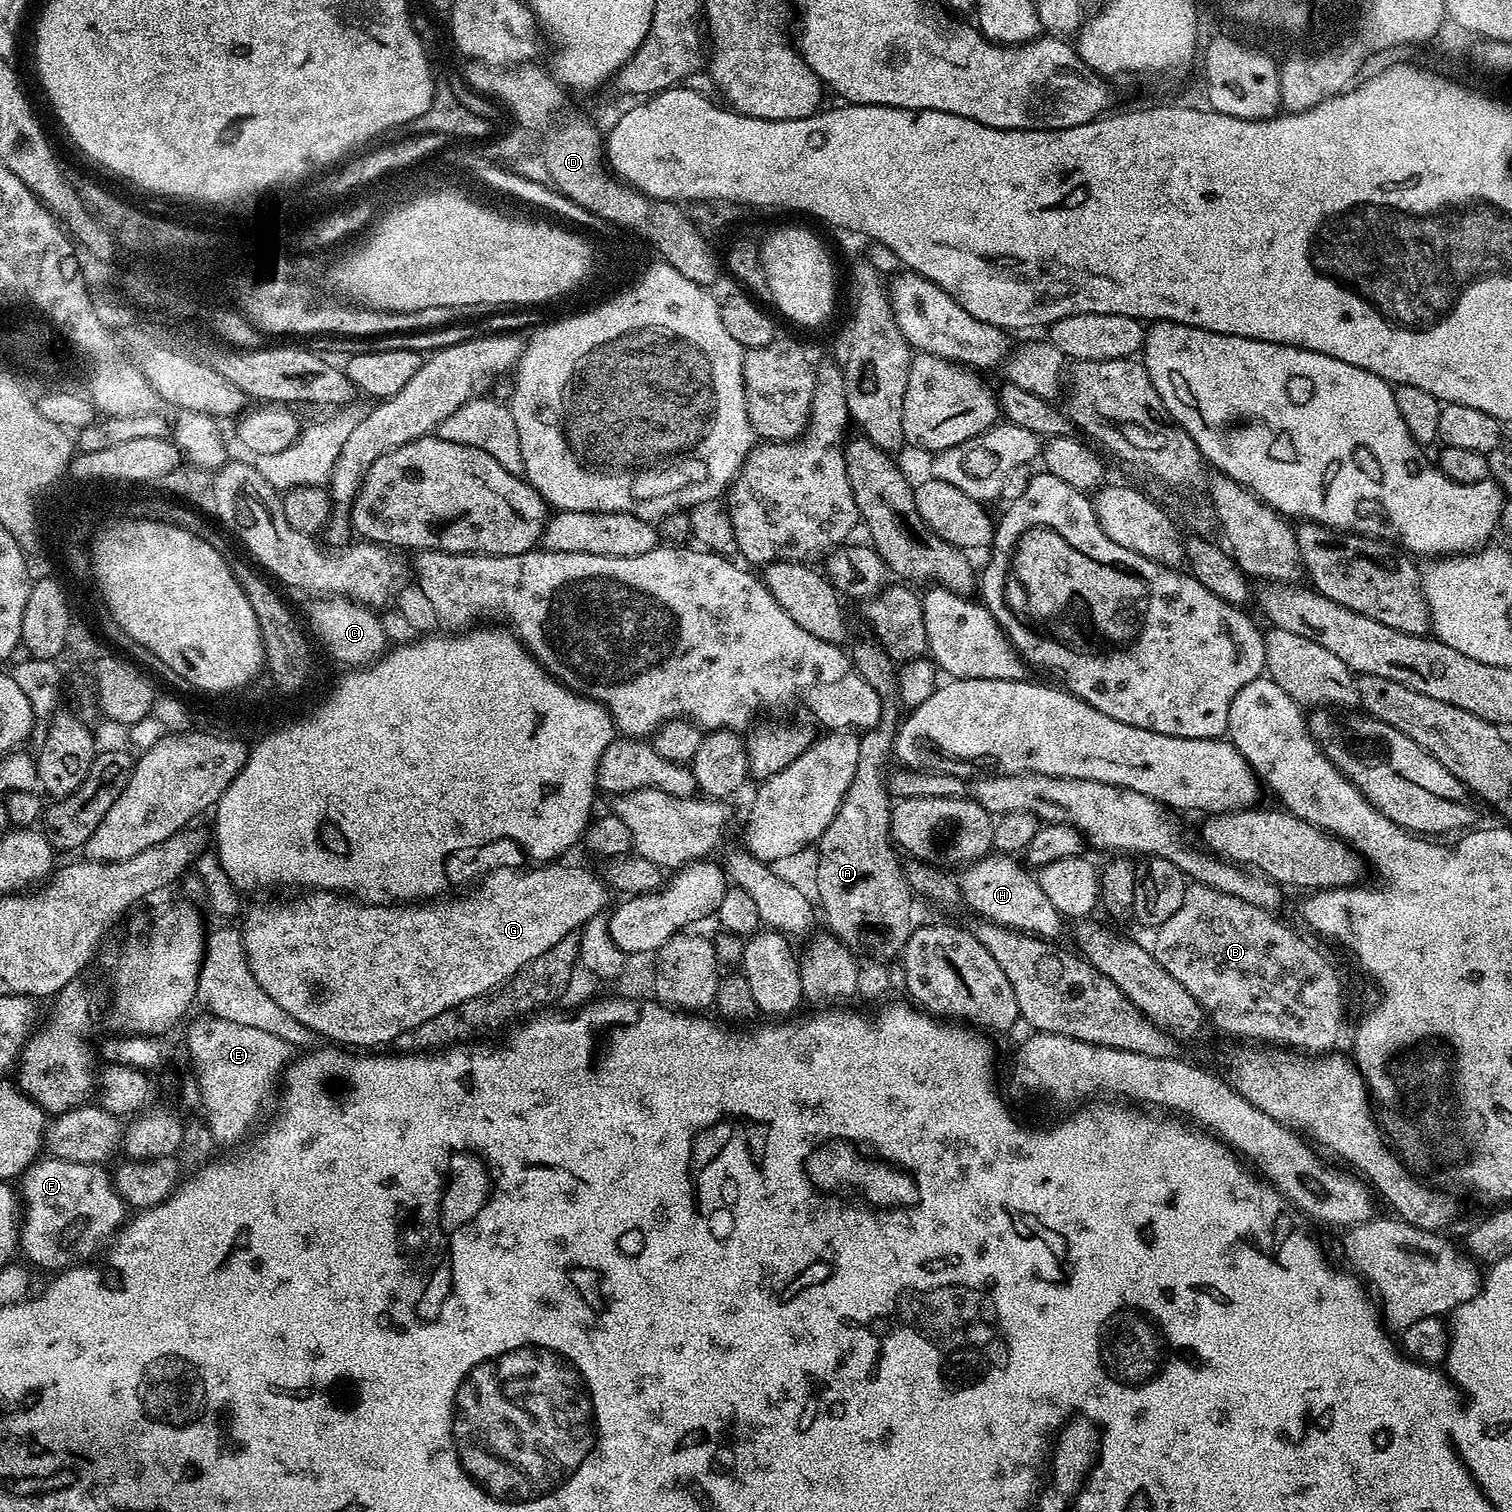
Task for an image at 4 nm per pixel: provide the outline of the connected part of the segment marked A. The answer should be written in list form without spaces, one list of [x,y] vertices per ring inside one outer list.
[[[875,638],[851,649],[850,659],[865,685],[880,695],[878,722],[860,736],[854,782],[850,782],[830,826],[820,835],[816,892],[833,935],[847,948],[860,954],[869,952],[877,961],[887,962],[903,953],[914,927],[914,893],[904,877],[901,857],[890,841],[893,801],[886,787],[886,774],[884,776],[884,767],[888,764],[888,756],[890,760],[893,755],[896,729],[902,719],[898,664]]]

